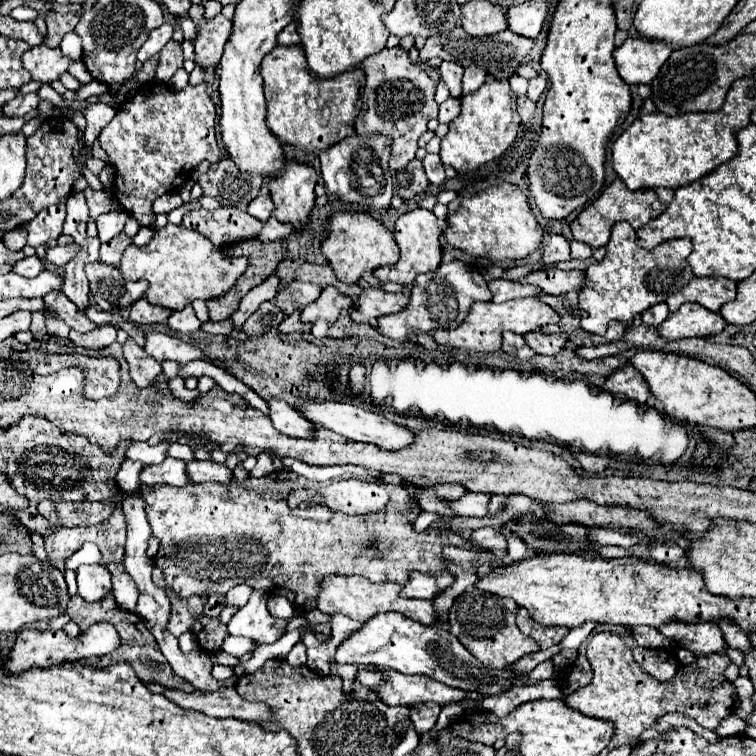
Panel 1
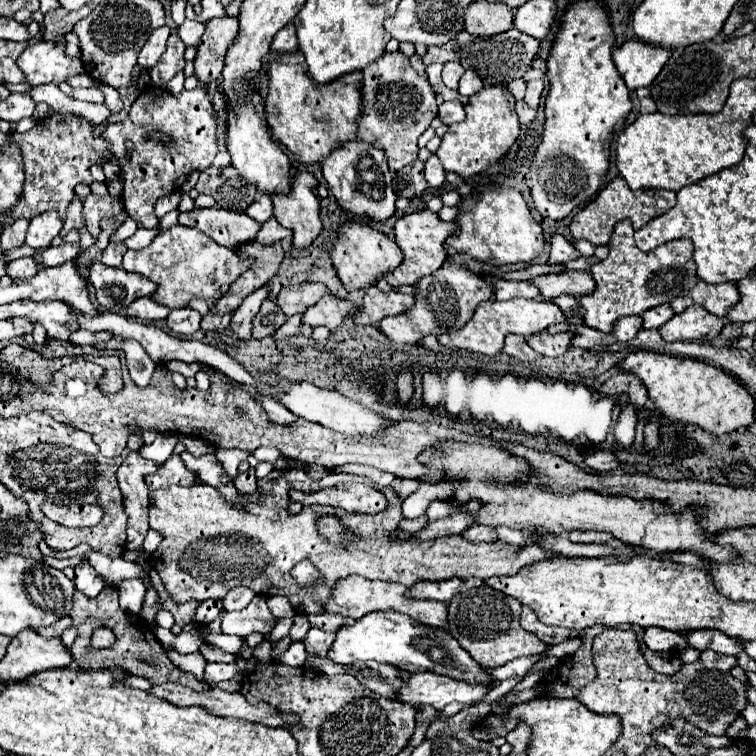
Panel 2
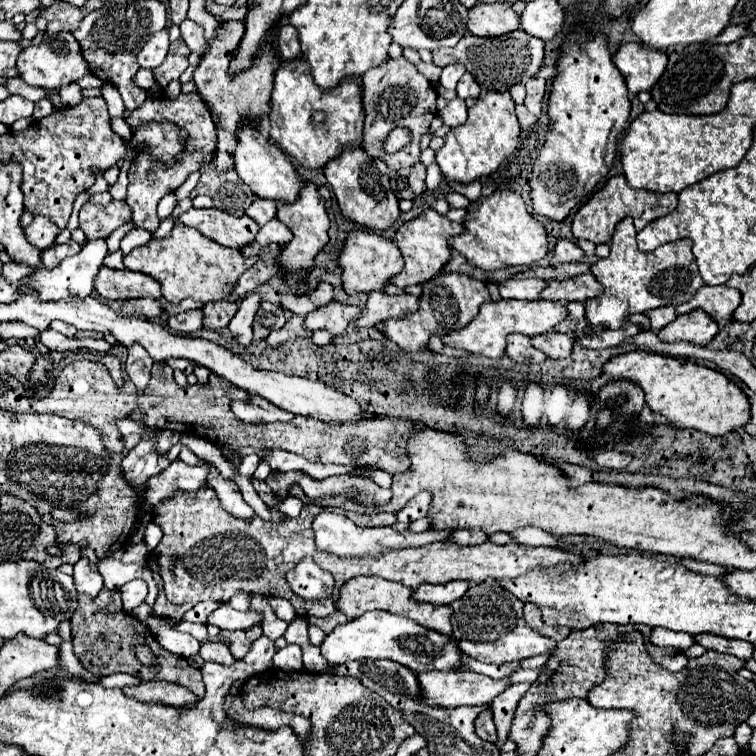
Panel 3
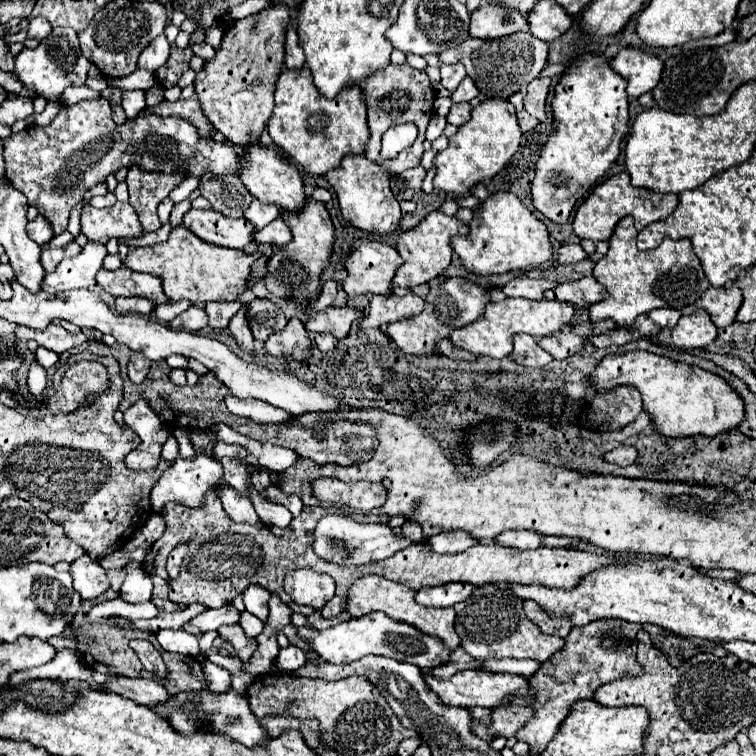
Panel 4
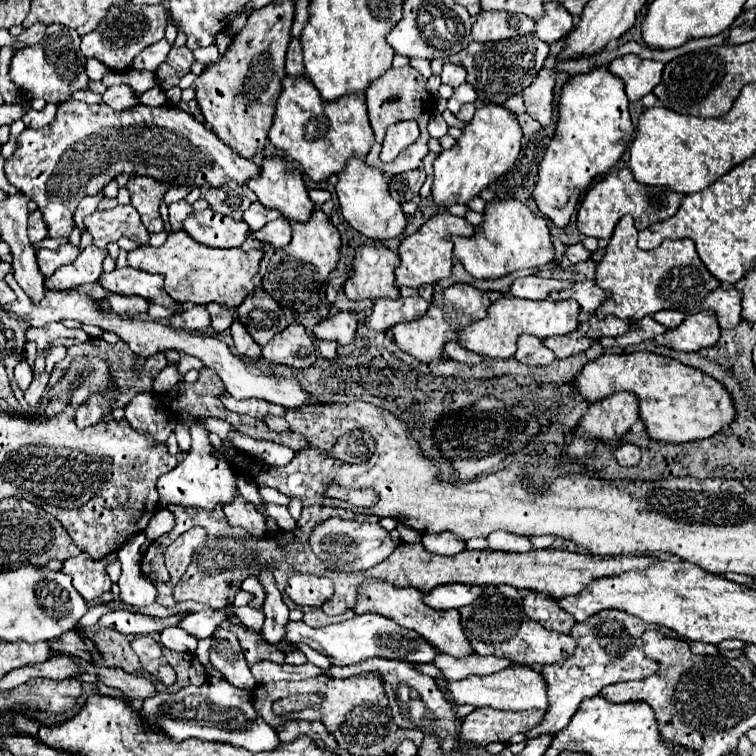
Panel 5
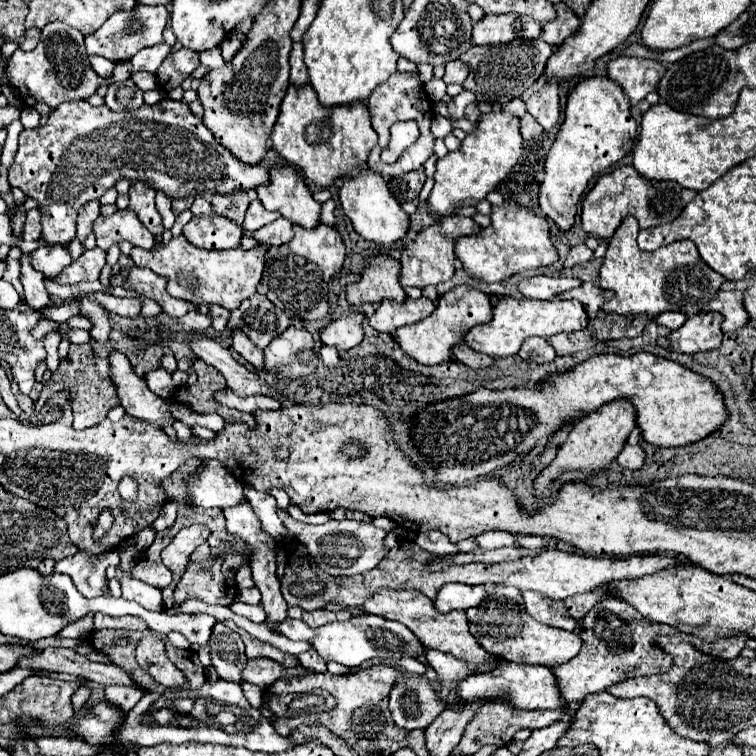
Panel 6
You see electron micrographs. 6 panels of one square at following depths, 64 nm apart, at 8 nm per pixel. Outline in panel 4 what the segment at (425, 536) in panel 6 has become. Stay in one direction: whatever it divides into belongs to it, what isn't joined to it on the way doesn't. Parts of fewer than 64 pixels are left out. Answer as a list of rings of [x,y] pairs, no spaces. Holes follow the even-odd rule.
[[[442,532],[436,536],[428,538],[428,544],[434,552],[438,554],[456,554],[456,552],[464,552],[466,548],[474,546],[478,540],[470,538],[464,532]]]

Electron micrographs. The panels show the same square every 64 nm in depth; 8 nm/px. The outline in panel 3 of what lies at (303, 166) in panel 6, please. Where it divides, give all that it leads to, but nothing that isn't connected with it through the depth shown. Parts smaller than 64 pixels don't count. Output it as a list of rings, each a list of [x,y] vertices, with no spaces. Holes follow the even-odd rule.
[[[282,62],[274,76],[270,138],[278,142],[288,156],[298,160],[304,168],[320,170],[328,160],[336,160],[348,148],[360,148],[364,138],[364,108],[360,78],[346,80],[336,92],[320,92],[312,82],[308,62]]]

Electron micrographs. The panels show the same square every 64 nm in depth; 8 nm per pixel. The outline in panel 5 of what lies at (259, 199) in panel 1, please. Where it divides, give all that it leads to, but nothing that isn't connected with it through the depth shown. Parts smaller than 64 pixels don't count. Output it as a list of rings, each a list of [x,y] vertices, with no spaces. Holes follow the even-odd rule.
[[[252,202],[250,208],[244,212],[244,222],[250,226],[250,232],[256,232],[270,220],[276,220],[278,216],[280,216],[278,210],[270,210],[270,208],[264,208],[260,202]]]

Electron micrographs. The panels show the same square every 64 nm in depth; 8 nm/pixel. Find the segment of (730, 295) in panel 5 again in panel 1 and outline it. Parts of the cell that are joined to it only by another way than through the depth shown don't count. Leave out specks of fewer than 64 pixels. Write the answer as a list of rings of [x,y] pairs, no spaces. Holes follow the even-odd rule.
[[[692,278],[690,284],[676,292],[676,296],[670,296],[666,304],[670,312],[676,312],[686,302],[698,302],[712,312],[720,312],[720,308],[732,300],[736,300],[736,282],[724,278]]]

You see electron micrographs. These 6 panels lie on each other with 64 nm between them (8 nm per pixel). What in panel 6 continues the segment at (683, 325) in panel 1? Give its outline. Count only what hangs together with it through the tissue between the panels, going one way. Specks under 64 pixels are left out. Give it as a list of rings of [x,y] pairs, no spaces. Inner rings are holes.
[[[700,312],[686,320],[686,324],[674,330],[666,338],[658,338],[662,348],[672,348],[674,352],[698,354],[712,352],[722,342],[722,316],[718,312]]]

